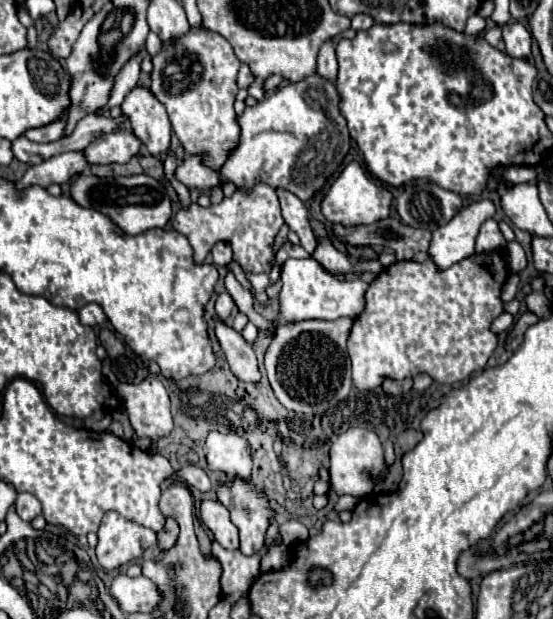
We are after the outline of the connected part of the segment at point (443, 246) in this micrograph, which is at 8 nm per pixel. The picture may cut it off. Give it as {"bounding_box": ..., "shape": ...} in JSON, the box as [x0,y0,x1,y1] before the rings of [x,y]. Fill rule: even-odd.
{"bounding_box":[428,199,496,268],"shape":[[[481,199],[472,202],[470,206],[454,214],[448,224],[432,232],[432,244],[428,254],[434,258],[438,268],[448,268],[458,260],[464,260],[466,256],[474,254],[480,224],[486,218],[492,218],[494,210],[496,208],[492,200]]]}

